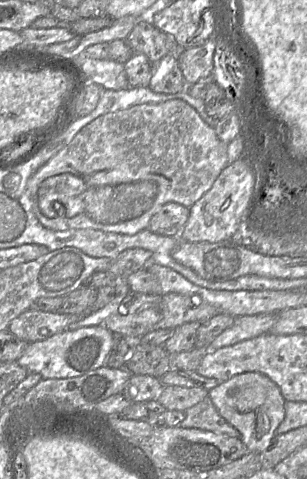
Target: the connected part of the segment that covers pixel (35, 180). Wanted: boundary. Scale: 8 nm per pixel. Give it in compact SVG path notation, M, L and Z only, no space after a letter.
M174 99L157 104L140 104L128 109L103 114L84 126L65 147L29 178L29 197L33 202L34 214L46 228L57 231L92 228L133 235L147 229L152 216L165 203L176 202L190 208L212 187L216 178L228 164L227 144L218 138L214 127L204 122L198 112L188 103Z

